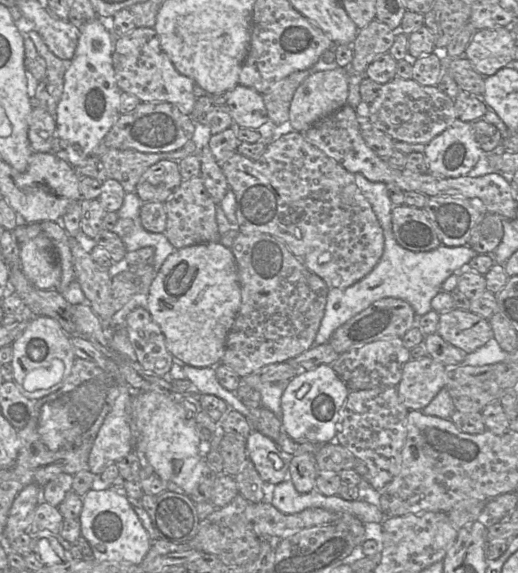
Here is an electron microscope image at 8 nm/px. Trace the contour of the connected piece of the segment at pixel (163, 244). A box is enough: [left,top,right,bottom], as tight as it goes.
[113,191,175,270]

